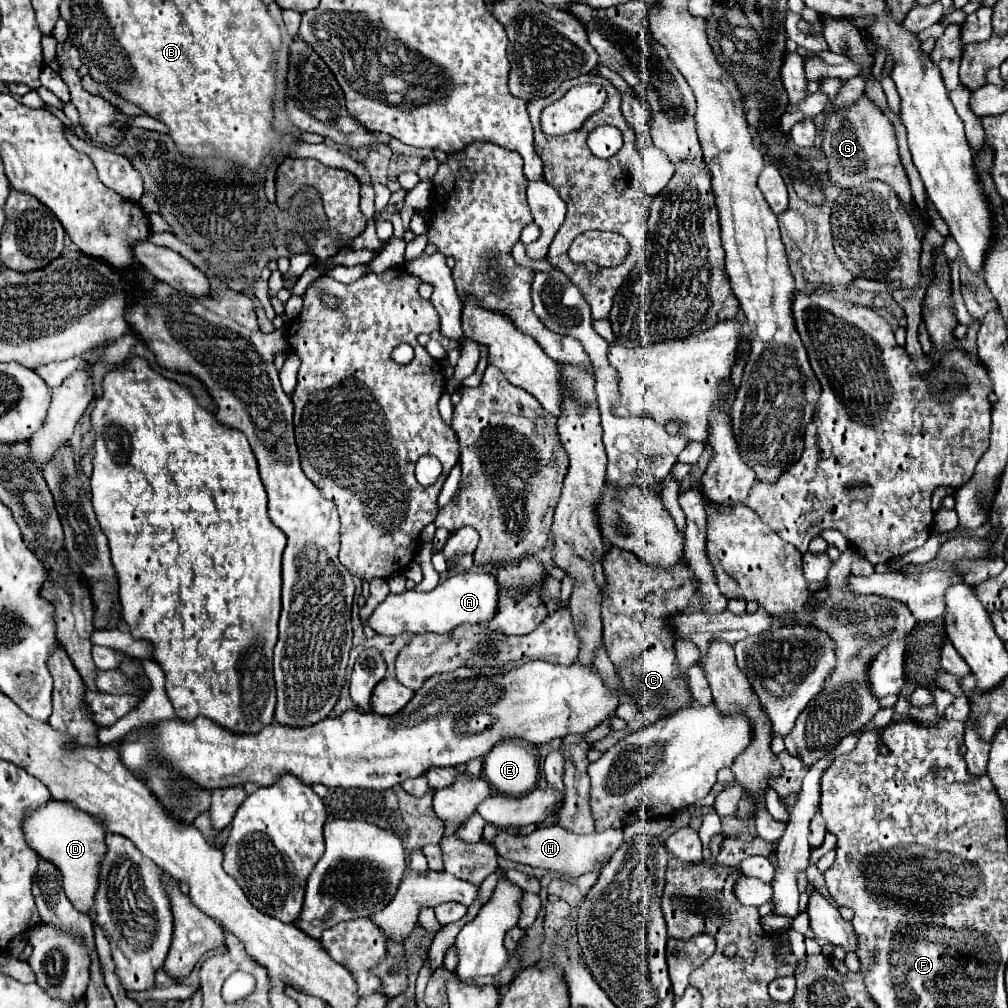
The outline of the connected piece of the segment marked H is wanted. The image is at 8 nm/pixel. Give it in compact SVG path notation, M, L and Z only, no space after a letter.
M539 827L529 835L511 835L511 833L499 833L495 839L481 839L483 843L495 847L495 851L511 861L523 863L523 865L531 865L531 867L539 867L545 871L553 871L553 873L569 873L573 877L579 877L587 871L595 869L595 861L597 859L605 859L611 857L613 853L624 842L624 834L621 829L608 829L603 833L591 833L591 835L575 835L569 833L561 827Z

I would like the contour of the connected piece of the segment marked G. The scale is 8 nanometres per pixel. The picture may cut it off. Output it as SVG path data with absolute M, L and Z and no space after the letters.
M823 77L819 79L819 89L829 97L829 105L825 107L825 121L823 121L823 153L829 163L829 177L837 187L849 189L857 187L867 181L883 181L893 191L897 197L901 197L901 205L905 207L907 215L911 215L913 221L921 225L923 235L931 229L931 219L927 217L927 211L923 211L911 193L911 185L907 179L907 173L901 165L899 159L899 145L895 137L895 127L887 119L887 115L863 93L851 107L841 107L833 109L835 97L839 89L843 87L843 79L837 77Z

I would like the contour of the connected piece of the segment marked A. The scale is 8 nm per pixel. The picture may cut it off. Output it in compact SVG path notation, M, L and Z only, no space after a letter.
M481 569L453 573L429 593L407 589L401 595L389 593L377 609L367 617L367 625L381 635L401 635L401 633L441 633L447 635L453 627L461 623L483 623L495 615L497 607L497 581Z

